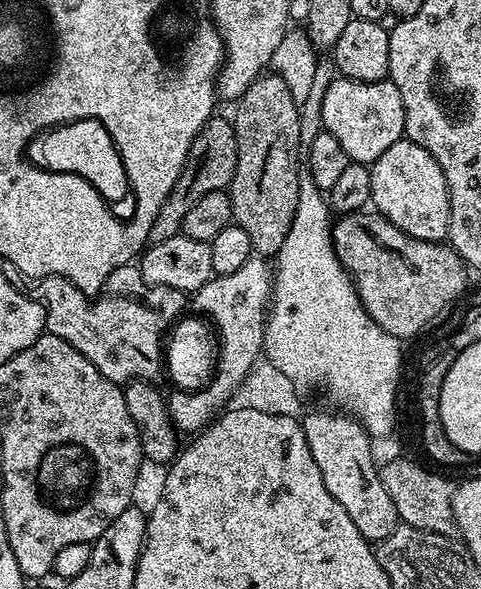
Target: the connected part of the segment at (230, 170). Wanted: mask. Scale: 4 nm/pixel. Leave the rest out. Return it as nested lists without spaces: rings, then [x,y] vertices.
[[[221,114],[210,117],[210,121],[202,127],[201,132],[194,137],[188,158],[182,167],[180,178],[176,178],[176,186],[168,194],[156,222],[150,227],[150,240],[153,242],[168,242],[168,238],[179,235],[184,222],[184,214],[204,194],[221,192],[229,189],[232,178],[236,174],[238,161],[238,140],[234,136],[234,126],[229,119]]]

